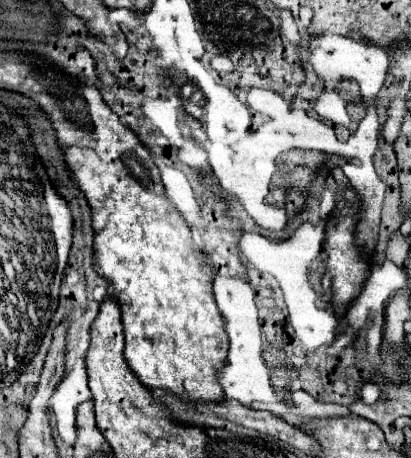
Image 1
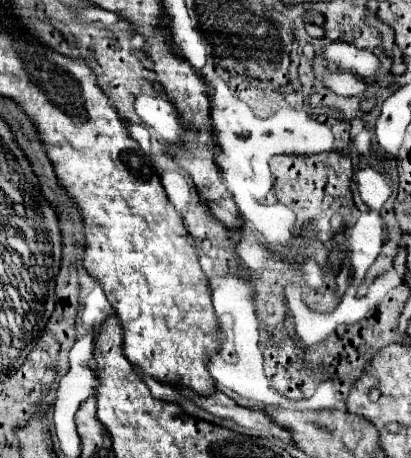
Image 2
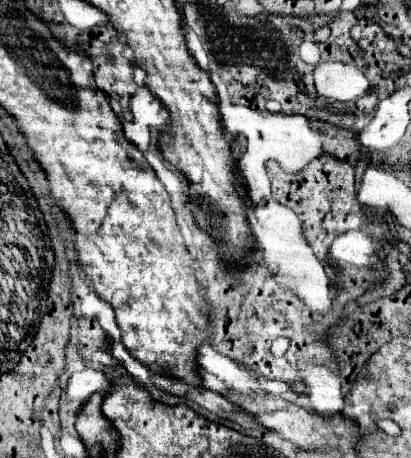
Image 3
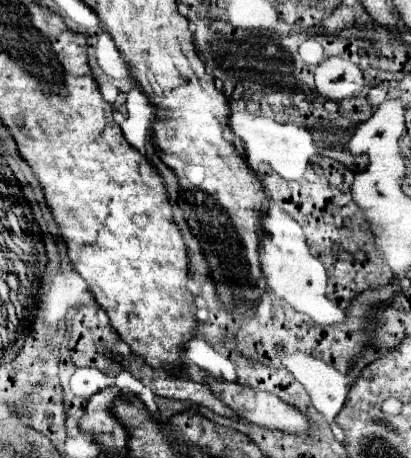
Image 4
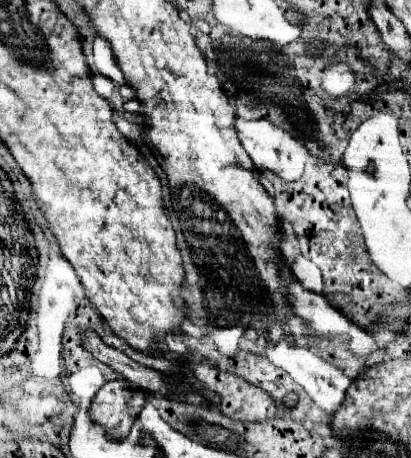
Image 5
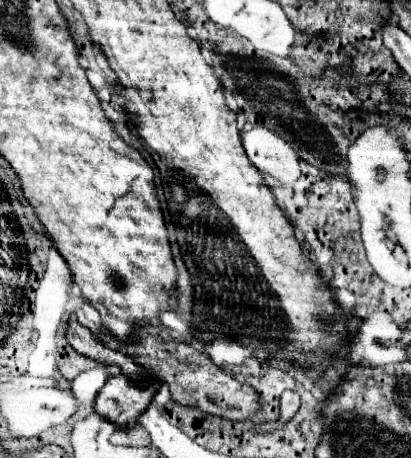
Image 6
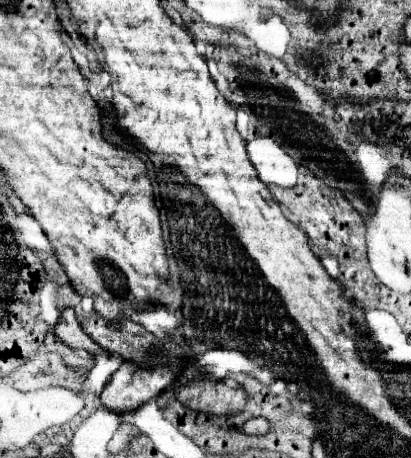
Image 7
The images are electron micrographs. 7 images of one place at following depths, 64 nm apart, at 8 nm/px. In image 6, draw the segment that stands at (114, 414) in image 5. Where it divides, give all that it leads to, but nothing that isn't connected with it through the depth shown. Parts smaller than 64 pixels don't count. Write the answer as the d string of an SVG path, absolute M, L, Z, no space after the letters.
M124 374L112 376L96 396L96 410L118 426L130 424L142 410L148 408L160 386L162 380L156 376L142 382L136 382Z

